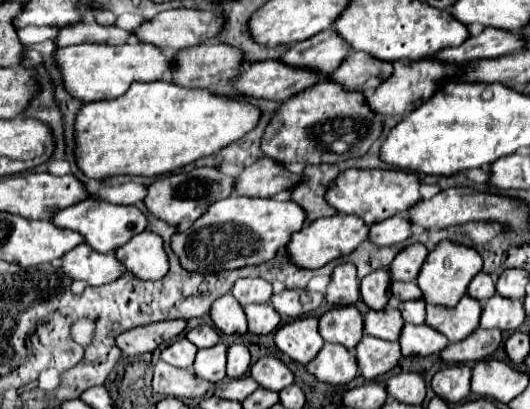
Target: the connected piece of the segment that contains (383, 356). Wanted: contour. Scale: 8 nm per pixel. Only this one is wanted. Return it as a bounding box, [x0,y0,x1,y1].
[356,336,402,380]

